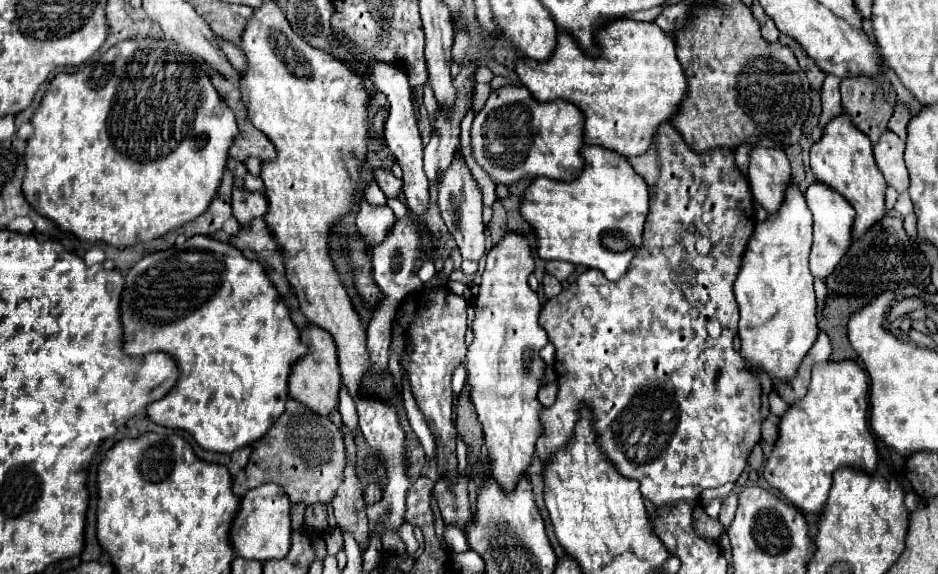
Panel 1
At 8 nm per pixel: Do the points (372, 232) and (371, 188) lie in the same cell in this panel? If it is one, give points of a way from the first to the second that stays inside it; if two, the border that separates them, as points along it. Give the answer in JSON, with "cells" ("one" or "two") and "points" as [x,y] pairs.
{"cells":"two","points":[[360,197],[365,198],[365,200],[368,201],[368,203],[377,206],[387,205]]}

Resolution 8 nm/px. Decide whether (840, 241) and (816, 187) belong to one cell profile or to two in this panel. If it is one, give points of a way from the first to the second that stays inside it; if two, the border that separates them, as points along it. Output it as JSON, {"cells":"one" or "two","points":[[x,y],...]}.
{"cells":"one","points":[[830,214]]}

